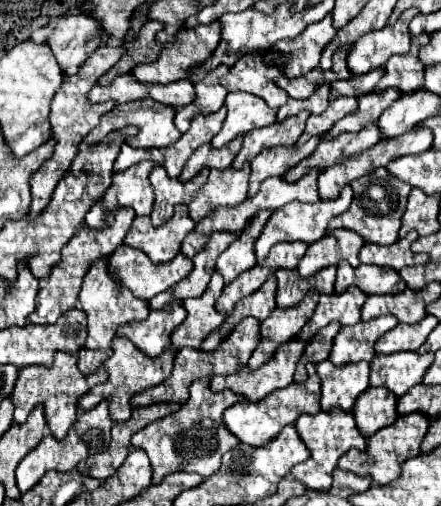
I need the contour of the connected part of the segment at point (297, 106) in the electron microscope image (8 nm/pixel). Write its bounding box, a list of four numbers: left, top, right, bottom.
[288,82,330,116]

